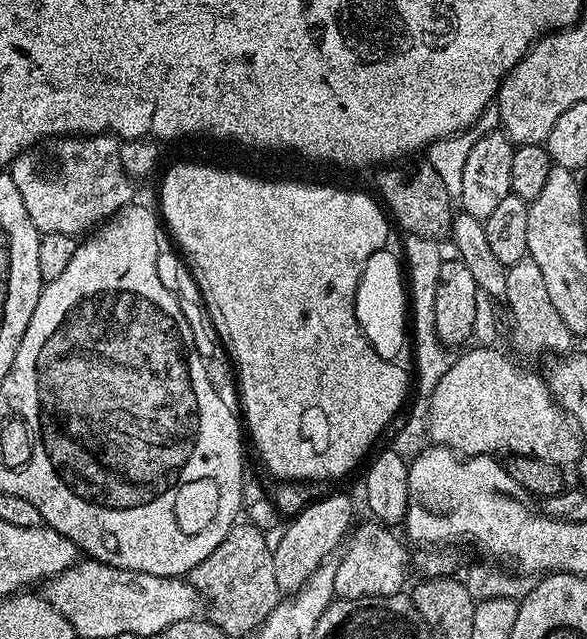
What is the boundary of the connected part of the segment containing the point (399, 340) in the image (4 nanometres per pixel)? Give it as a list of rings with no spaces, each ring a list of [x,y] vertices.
[[[383,248],[373,253],[362,267],[358,281],[355,312],[366,339],[381,357],[395,361],[405,345],[407,334],[407,287],[400,256]]]

